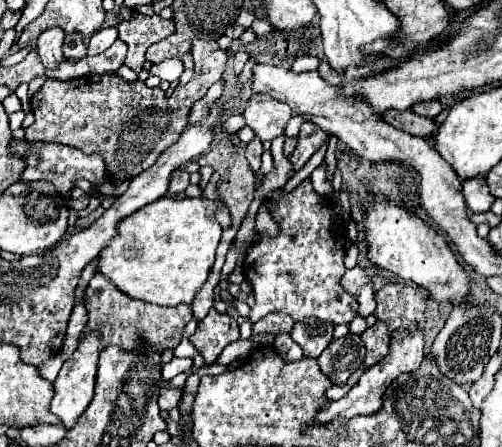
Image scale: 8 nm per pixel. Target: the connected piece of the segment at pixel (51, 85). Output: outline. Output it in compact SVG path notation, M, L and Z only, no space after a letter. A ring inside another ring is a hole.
M195 39L193 41L193 59L195 59L195 73L193 79L185 85L175 87L173 97L165 97L165 93L155 87L149 89L141 81L123 81L119 75L85 75L73 81L57 81L57 79L47 79L47 83L31 97L31 111L35 115L35 123L25 129L27 141L41 141L41 143L61 143L69 147L77 147L83 153L101 153L105 159L105 173L111 177L111 181L121 183L125 179L133 179L145 169L149 169L159 155L173 145L179 135L183 133L187 125L187 117L191 113L191 107L195 101L203 99L207 89L221 79L225 65L227 65L227 51L223 51L217 41L207 41L207 39Z

